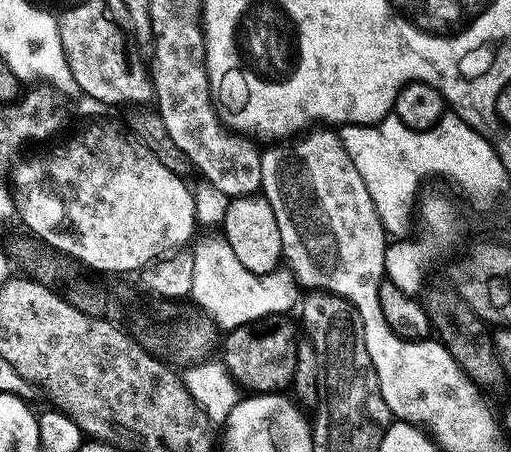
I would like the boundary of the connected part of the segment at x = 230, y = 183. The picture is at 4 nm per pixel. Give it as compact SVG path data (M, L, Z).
M148 36L148 70L149 70L149 80L153 85L153 99L158 99L158 110L156 110L157 115L162 118L163 124L166 127L166 132L171 136L172 141L176 142L176 146L180 150L184 150L185 154L188 154L188 158L194 163L195 169L202 174L203 178L211 184L218 192L223 192L226 195L226 198L249 196L251 194L257 193L261 189L261 156L259 146L253 144L251 137L249 135L243 134L238 130L231 130L224 123L221 116L218 114L217 108L214 107L214 99L210 97L210 79L208 74L204 70L165 70L157 65L158 63L158 36Z

